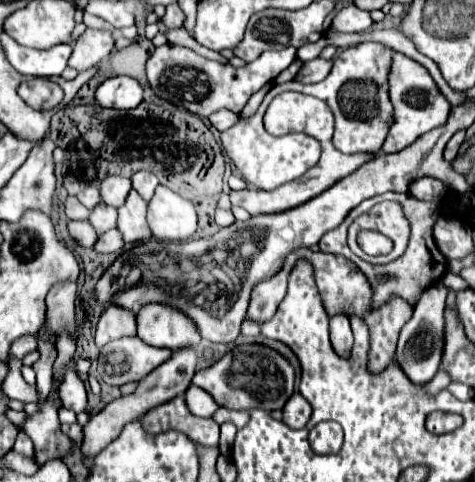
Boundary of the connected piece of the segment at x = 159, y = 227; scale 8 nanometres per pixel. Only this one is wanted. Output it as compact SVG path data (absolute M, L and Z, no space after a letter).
M159 186L151 198L147 222L153 238L167 242L189 240L197 230L197 214L193 204L165 186Z

